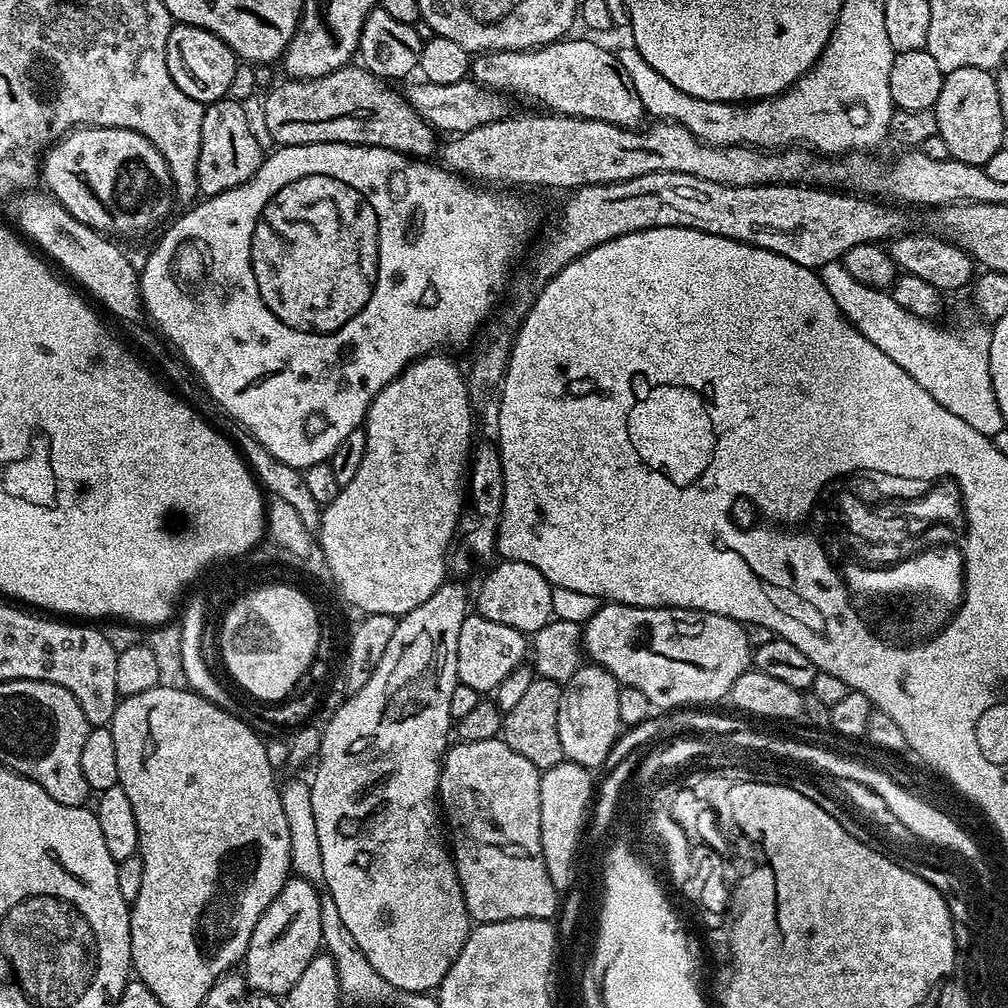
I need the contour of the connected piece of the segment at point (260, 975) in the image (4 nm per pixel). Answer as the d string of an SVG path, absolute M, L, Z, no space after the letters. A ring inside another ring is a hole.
M290 878L282 886L278 898L266 906L254 934L250 934L248 949L242 961L244 981L253 993L283 998L302 978L302 970L310 966L322 948L321 893L310 880Z

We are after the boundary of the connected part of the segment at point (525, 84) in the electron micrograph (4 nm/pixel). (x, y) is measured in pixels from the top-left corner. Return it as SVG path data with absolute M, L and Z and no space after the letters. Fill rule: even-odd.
M572 39L556 40L552 44L542 45L541 48L525 48L519 52L479 53L470 64L471 79L483 88L492 88L495 92L521 92L524 96L533 96L548 107L545 109L549 113L557 116L590 118L598 122L610 122L614 126L639 129L645 123L646 113L638 102L638 94L634 94L634 82L630 82L626 70L620 65L619 55L592 40Z

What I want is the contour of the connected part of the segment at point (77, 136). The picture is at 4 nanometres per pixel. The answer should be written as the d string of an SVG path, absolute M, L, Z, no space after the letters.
M83 126L73 128L68 135L57 140L51 151L43 157L42 184L52 191L49 192L51 199L57 200L71 216L78 218L78 222L116 238L144 232L155 224L163 225L173 215L174 189L170 166L166 166L166 158L158 154L155 146L134 130Z

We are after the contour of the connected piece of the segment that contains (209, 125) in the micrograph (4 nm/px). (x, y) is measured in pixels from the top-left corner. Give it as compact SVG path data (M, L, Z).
M215 100L207 105L202 118L202 150L198 150L198 189L205 197L217 196L226 190L234 190L242 186L258 170L258 166L264 161L265 149L260 149L260 140L244 113L245 105L239 100Z

